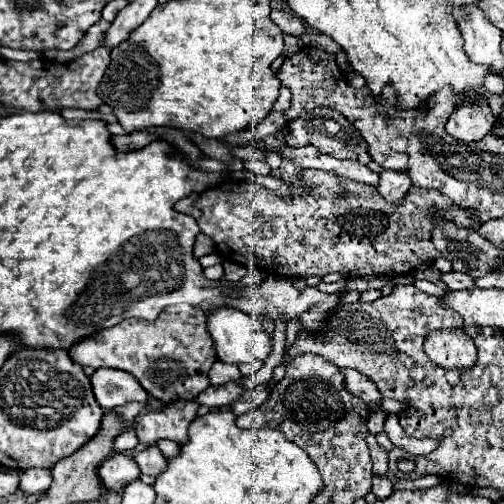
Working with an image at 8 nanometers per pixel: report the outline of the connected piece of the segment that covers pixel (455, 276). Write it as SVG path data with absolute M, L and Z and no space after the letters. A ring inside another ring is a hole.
M460 272L444 274L444 282L448 284L450 290L466 290L466 288L474 286L474 278L466 276L466 274L460 274Z

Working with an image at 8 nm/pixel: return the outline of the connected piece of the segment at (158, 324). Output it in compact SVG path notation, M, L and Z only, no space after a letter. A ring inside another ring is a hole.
M174 304L170 308L164 308L162 314L158 316L158 320L154 320L154 322L122 320L114 328L104 328L98 334L94 332L94 336L90 336L90 340L82 340L82 344L74 344L74 348L70 348L68 354L80 366L116 368L116 370L124 370L124 372L132 374L138 382L142 382L140 386L146 388L146 392L150 396L154 396L162 402L170 402L176 398L194 400L198 394L202 394L210 386L208 372L216 360L214 342L206 332L206 312L202 312L202 308L194 308L190 304Z

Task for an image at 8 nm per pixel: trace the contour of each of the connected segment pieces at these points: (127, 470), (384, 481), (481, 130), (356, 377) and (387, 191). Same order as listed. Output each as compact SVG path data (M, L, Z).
M116 452L112 458L102 462L98 474L108 490L120 492L124 486L128 486L132 480L140 476L140 468L130 456Z
M372 474L372 492L376 494L376 498L386 498L386 496L392 492L392 482L390 482L390 478Z
M486 98L486 104L482 104L482 108L470 108L470 104L462 104L462 108L458 108L450 116L446 132L458 140L472 142L486 136L492 130L492 124L494 124L494 112Z
M342 370L342 374L344 374L346 390L350 394L362 398L364 402L380 402L382 400L378 388L374 386L374 382L368 376L364 376L364 374L356 372L356 370Z
M384 170L380 174L378 192L388 202L400 202L410 186L412 186L412 180L410 180L410 176L406 176L406 172L402 172L402 170Z

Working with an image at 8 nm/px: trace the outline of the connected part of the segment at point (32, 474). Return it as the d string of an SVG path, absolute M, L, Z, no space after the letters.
M26 470L20 474L20 492L28 494L28 496L40 496L44 494L48 488L48 484L52 482L50 474L44 470Z

